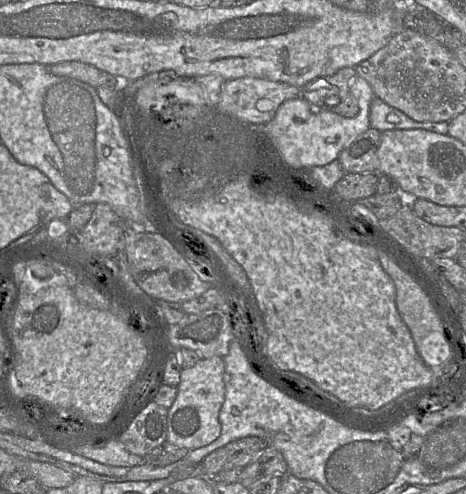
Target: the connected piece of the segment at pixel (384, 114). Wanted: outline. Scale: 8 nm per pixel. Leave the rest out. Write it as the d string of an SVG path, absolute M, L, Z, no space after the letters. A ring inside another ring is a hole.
M374 97L369 109L370 127L380 132L392 129L425 129L439 134L448 134L449 122L418 122L400 110Z

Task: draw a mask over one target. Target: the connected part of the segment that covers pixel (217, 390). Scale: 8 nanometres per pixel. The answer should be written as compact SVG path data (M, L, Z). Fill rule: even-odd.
M223 357L200 359L195 365L183 368L177 386L177 396L168 409L167 441L189 451L207 446L221 434L219 414L225 401L225 362Z

